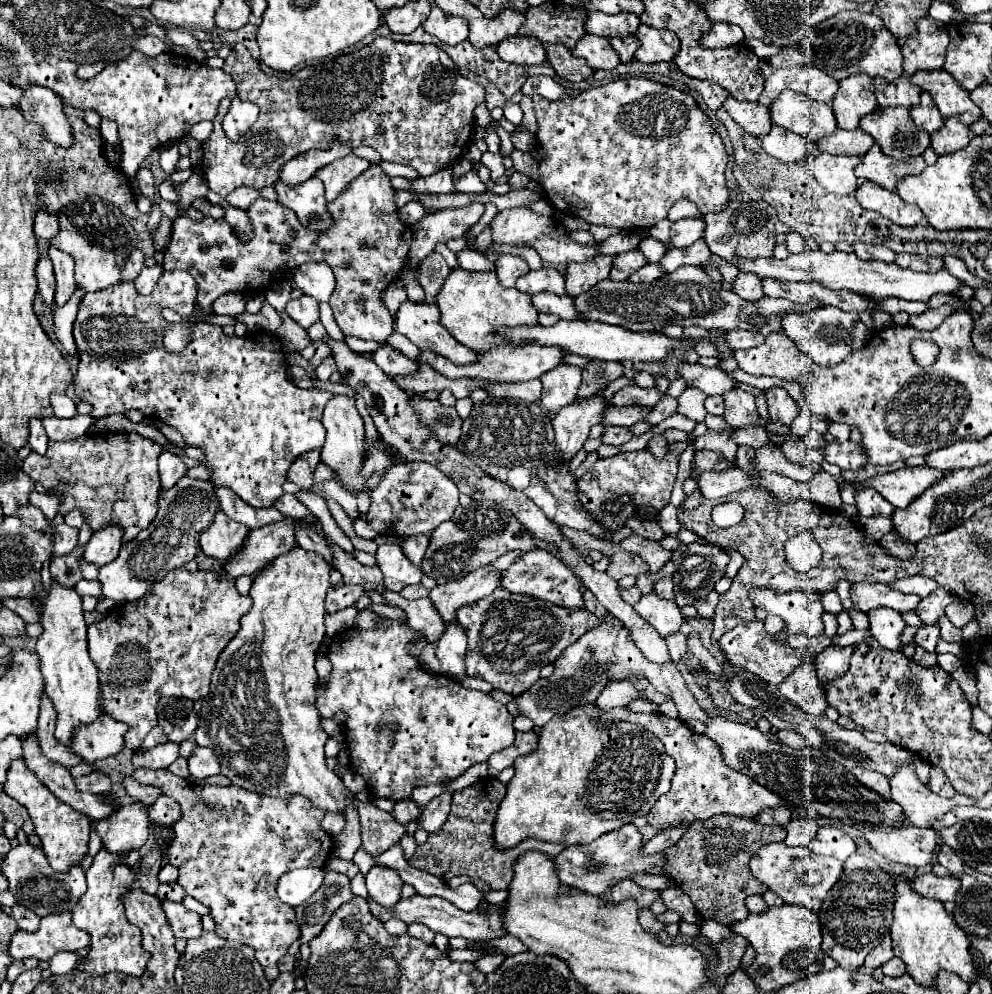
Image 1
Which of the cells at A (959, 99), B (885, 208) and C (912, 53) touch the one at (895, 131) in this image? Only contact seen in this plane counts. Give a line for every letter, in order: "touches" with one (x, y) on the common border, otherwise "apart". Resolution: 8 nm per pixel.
A: apart
B: apart
C: apart

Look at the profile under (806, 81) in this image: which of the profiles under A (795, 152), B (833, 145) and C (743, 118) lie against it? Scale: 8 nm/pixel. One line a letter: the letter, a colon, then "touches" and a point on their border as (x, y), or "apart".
A: apart
B: apart
C: touches (762, 104)

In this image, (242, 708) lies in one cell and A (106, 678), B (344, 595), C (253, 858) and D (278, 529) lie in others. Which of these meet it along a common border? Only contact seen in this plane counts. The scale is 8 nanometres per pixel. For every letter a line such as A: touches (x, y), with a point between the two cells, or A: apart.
A: touches (226, 645)
B: touches (324, 599)
C: touches (280, 797)
D: touches (278, 557)

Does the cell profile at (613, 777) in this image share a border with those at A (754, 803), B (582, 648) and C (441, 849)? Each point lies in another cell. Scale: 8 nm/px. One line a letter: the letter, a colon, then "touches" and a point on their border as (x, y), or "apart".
A: touches (655, 737)
B: touches (579, 706)
C: touches (520, 841)

